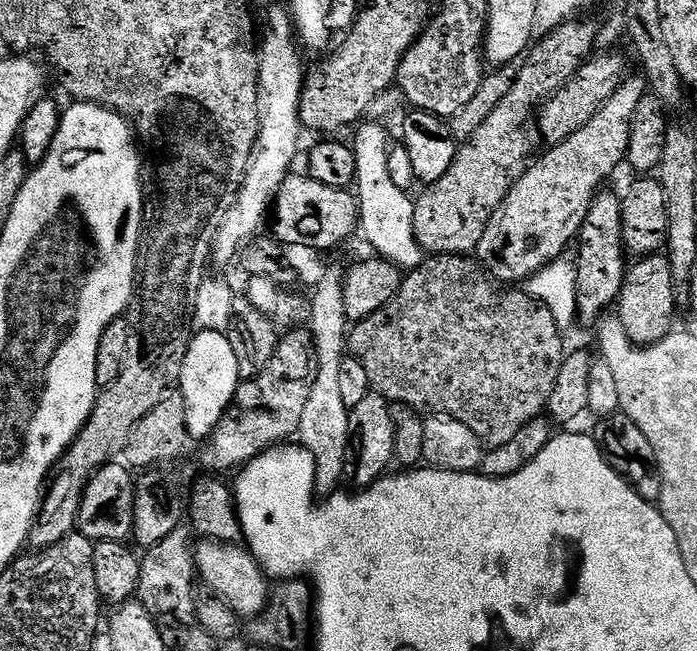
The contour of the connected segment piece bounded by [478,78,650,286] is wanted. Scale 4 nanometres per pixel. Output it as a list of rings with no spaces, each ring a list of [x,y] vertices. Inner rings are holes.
[[[625,79],[620,89],[613,94],[606,106],[582,126],[570,138],[560,144],[553,144],[547,149],[544,157],[541,155],[535,162],[529,163],[524,173],[512,184],[512,189],[506,194],[499,212],[496,213],[478,249],[478,259],[497,281],[508,286],[519,285],[537,276],[547,264],[552,264],[565,255],[568,243],[575,241],[580,234],[580,228],[586,222],[586,214],[594,202],[596,193],[605,187],[604,179],[619,166],[625,163],[629,155],[632,124],[635,122],[635,112],[639,103],[649,91],[647,79]]]

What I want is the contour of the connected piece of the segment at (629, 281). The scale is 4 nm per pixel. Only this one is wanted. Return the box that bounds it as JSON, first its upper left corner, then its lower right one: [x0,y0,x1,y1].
[623,254,678,346]

